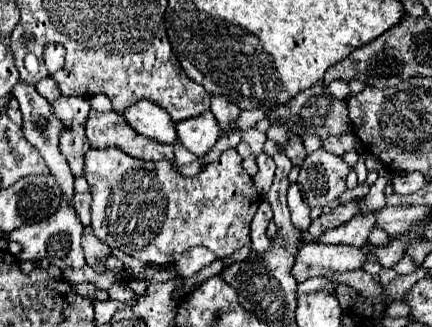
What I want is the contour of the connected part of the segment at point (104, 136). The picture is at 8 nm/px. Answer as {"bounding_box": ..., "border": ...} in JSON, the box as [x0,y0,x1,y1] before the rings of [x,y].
{"bounding_box":[86,110,174,160],"border":[[[90,110],[86,122],[86,136],[92,148],[110,148],[116,146],[126,154],[140,158],[140,160],[174,160],[174,148],[164,146],[160,142],[152,142],[136,134],[122,114],[110,112],[96,112]]]}

